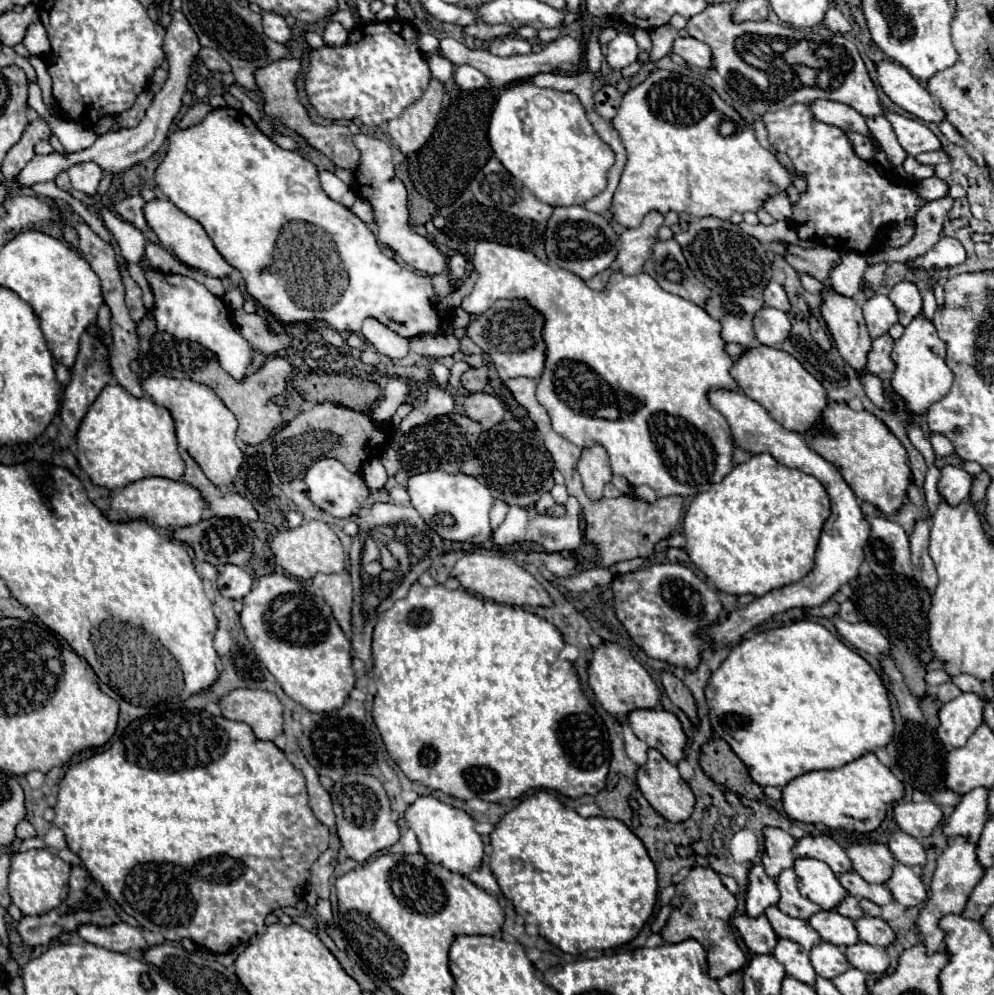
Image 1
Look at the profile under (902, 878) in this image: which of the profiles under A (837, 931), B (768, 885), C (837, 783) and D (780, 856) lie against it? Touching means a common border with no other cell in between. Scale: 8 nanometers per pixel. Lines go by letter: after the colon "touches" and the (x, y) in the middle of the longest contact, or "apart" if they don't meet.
A: apart
B: apart
C: apart
D: apart

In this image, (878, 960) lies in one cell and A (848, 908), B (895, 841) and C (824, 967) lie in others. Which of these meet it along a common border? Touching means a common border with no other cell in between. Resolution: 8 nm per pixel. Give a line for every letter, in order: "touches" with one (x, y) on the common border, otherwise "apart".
A: apart
B: apart
C: touches (847, 958)

